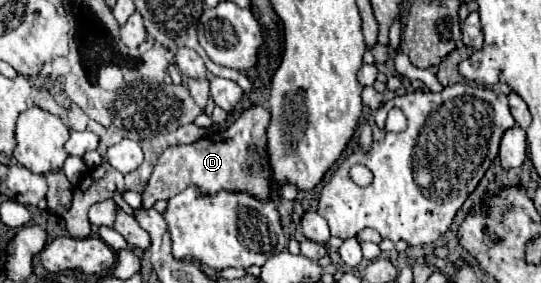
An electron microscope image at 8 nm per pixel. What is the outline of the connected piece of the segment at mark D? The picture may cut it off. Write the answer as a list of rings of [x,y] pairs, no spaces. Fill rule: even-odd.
[[[250,106],[232,122],[226,130],[220,130],[208,138],[202,138],[188,146],[166,148],[142,192],[142,206],[152,208],[156,200],[170,200],[186,186],[196,184],[204,194],[214,194],[218,190],[248,192],[258,200],[266,200],[270,194],[268,184],[268,158],[266,158],[266,128],[270,122],[270,112],[262,106]]]

